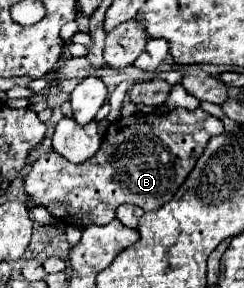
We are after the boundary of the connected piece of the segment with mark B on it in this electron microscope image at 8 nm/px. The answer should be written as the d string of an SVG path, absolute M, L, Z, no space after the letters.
M173 109L169 115L131 115L127 119L117 119L117 129L113 139L105 137L99 151L81 165L69 163L55 151L43 153L39 161L31 167L29 175L25 177L25 191L33 199L35 205L43 205L53 217L65 221L73 227L87 227L91 223L105 225L115 219L115 211L123 203L137 203L145 211L155 211L163 207L177 189L183 185L191 169L195 167L197 159L205 151L211 137L223 133L223 121L205 113L203 109L187 111L187 109Z

